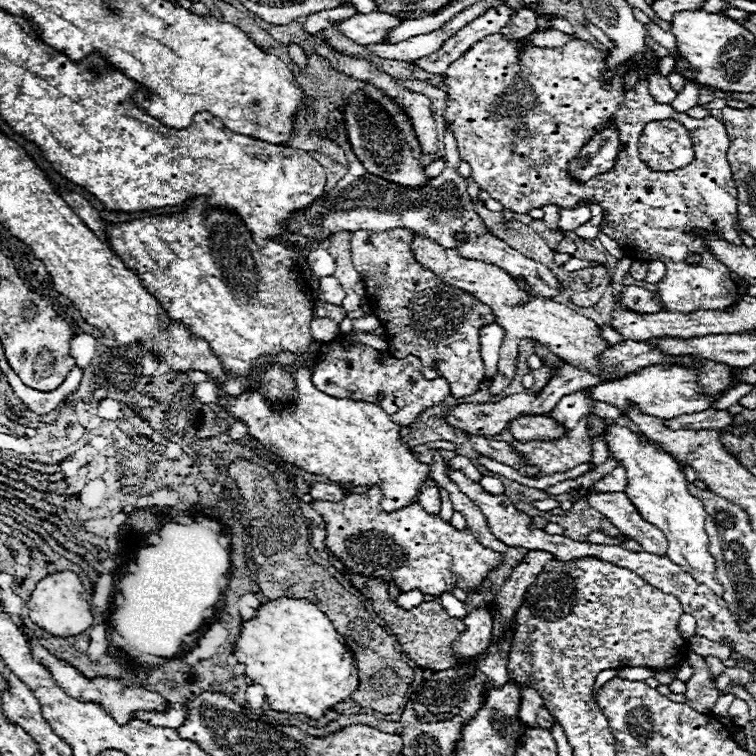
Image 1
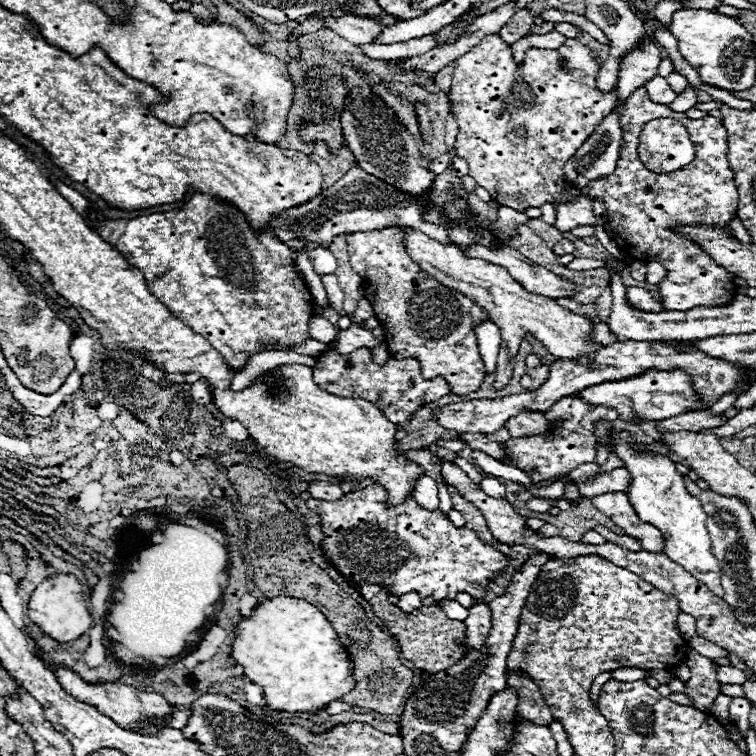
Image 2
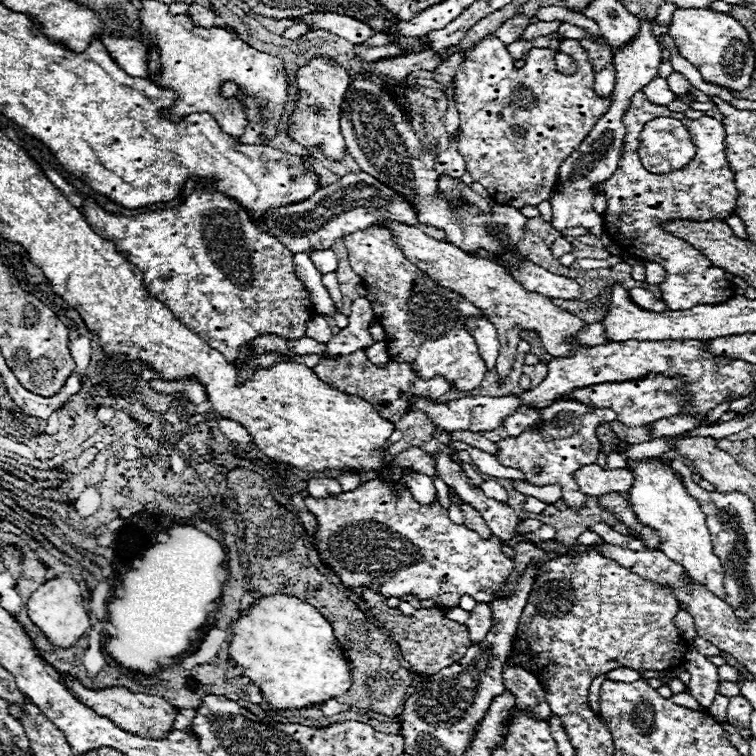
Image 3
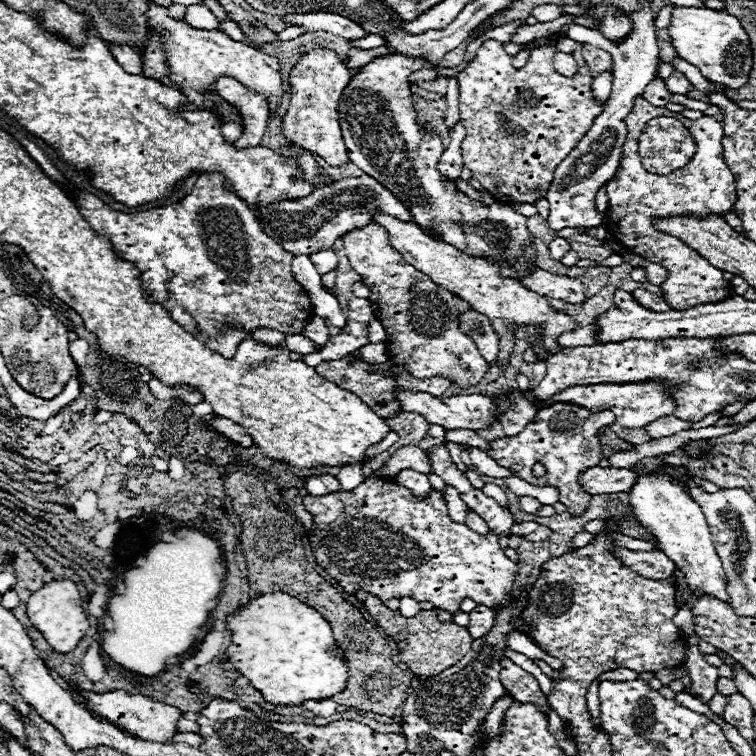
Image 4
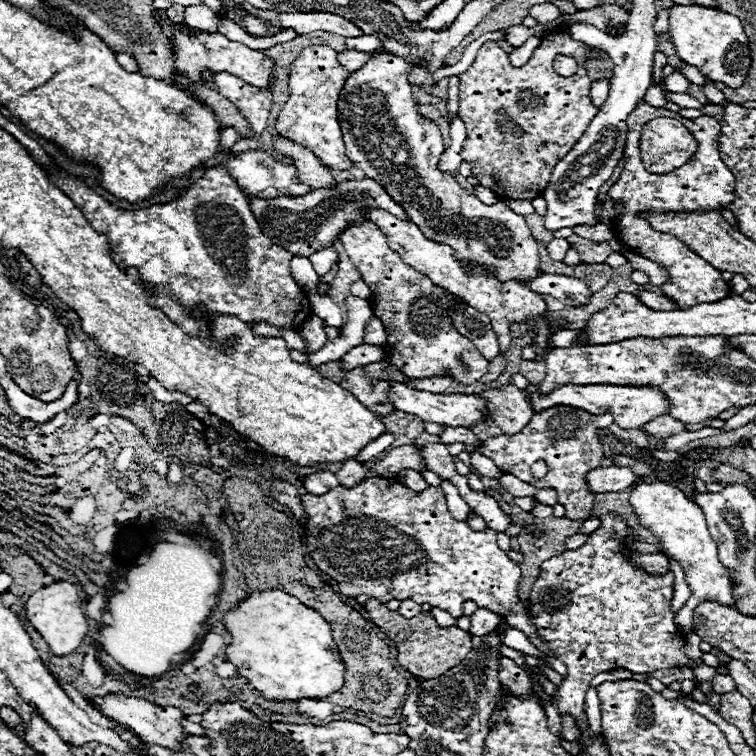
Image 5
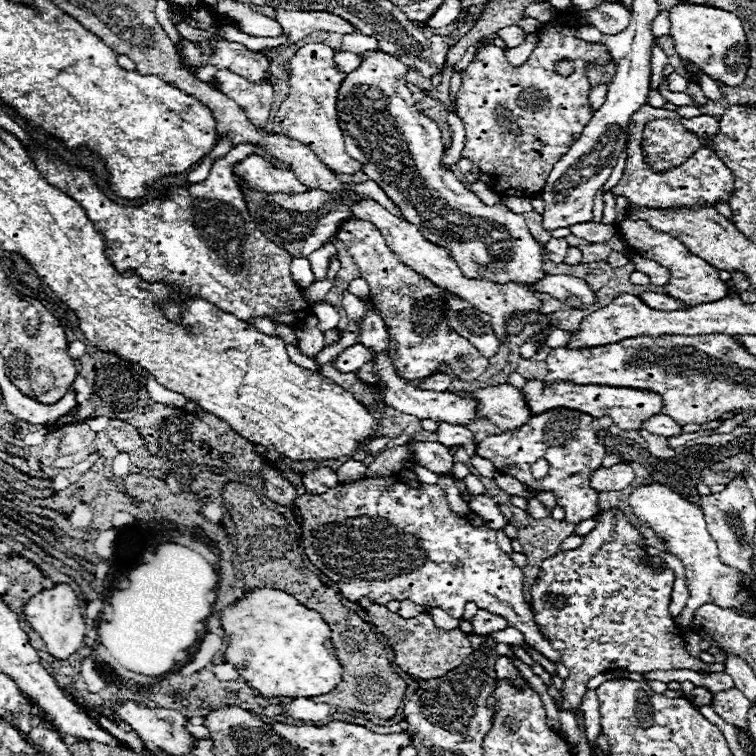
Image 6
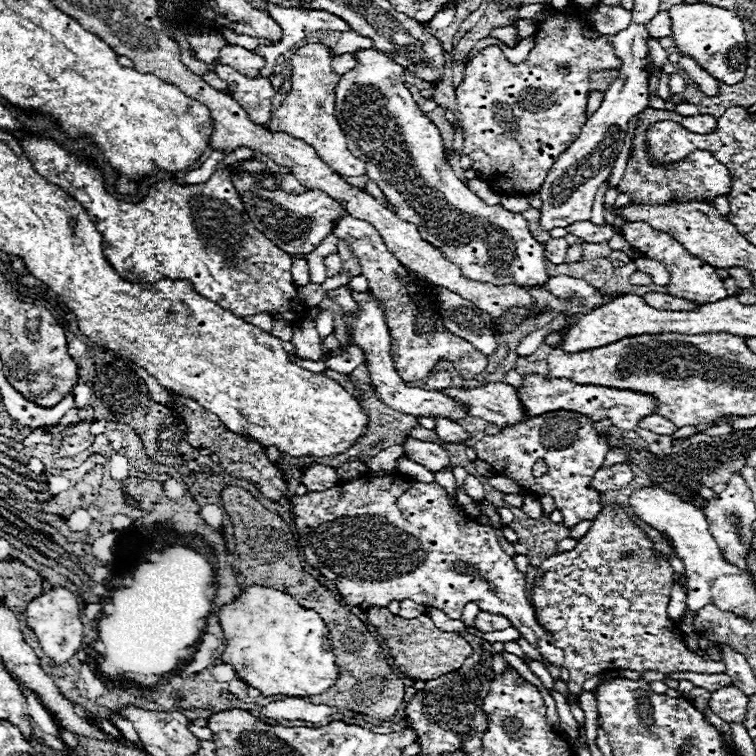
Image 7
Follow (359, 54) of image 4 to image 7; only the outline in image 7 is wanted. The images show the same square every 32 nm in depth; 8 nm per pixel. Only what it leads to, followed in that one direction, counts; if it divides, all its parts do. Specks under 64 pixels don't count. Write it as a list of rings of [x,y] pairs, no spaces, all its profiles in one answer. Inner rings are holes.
[[[344,54],[344,56],[336,56],[334,58],[334,62],[332,62],[332,68],[336,68],[336,72],[340,72],[340,74],[344,74],[344,72],[348,72],[348,70],[352,70],[354,68],[354,58],[352,58],[352,54]]]

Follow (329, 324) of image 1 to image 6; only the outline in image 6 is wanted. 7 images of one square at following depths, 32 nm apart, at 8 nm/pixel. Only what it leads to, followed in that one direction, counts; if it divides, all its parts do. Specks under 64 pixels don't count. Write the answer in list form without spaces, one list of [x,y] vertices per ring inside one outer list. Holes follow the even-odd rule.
[[[308,316],[304,322],[296,328],[296,340],[300,354],[314,358],[324,348],[324,334],[318,330],[318,318]]]

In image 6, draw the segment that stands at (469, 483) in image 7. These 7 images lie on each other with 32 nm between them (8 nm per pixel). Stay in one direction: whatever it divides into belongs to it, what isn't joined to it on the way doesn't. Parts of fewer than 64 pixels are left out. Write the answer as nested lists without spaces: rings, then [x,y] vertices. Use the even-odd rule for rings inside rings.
[[[468,474],[466,478],[464,478],[464,482],[466,482],[466,486],[468,486],[468,492],[472,492],[472,496],[482,496],[486,490],[484,490],[484,486],[482,486],[482,482],[474,476],[474,474]]]

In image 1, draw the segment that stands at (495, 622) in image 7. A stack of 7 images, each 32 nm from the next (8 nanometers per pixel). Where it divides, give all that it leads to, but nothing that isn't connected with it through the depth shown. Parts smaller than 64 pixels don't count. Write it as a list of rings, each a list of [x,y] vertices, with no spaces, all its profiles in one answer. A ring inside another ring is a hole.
[[[484,606],[472,610],[470,616],[464,618],[464,624],[466,624],[466,630],[452,644],[454,652],[458,654],[458,662],[474,654],[482,654],[488,648],[488,640],[492,632],[492,618]]]

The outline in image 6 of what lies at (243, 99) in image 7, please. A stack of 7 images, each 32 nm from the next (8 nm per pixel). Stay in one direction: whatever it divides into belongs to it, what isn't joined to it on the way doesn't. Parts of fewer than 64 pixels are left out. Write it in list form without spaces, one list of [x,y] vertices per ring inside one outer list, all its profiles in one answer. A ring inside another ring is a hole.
[[[218,70],[218,80],[222,82],[220,90],[228,94],[232,100],[236,100],[236,104],[240,104],[240,108],[246,112],[246,116],[256,128],[266,128],[274,98],[272,84],[266,80],[250,82],[244,80],[242,76],[238,78],[232,76],[234,74],[230,70]]]

